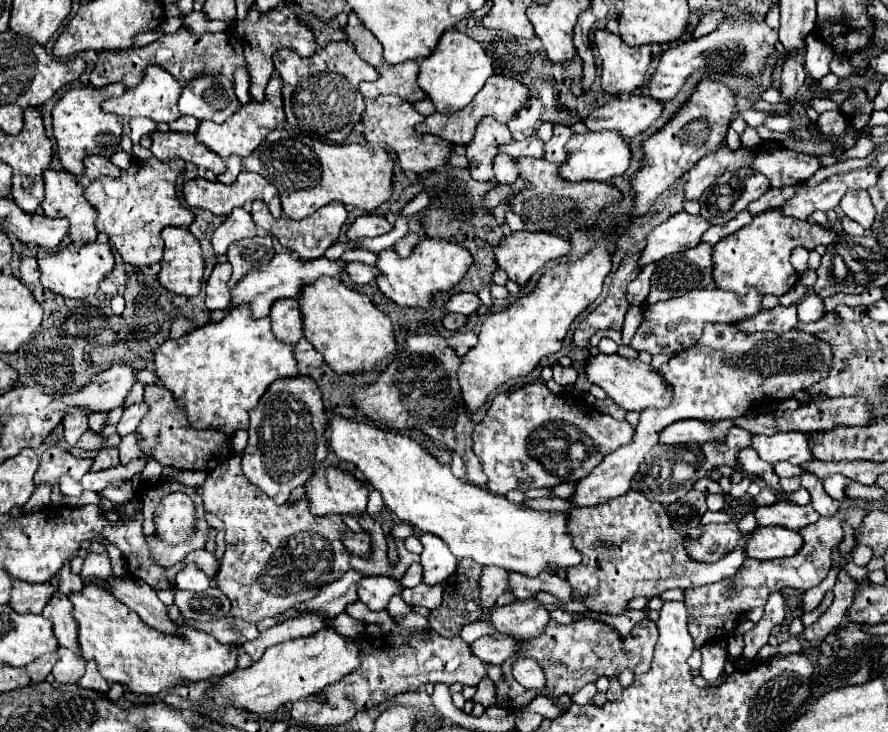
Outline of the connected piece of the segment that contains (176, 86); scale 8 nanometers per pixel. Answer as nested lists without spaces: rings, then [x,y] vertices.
[[[145,67],[143,71],[143,81],[137,87],[127,89],[121,97],[117,99],[105,99],[101,103],[101,109],[107,113],[115,113],[119,117],[149,117],[157,123],[173,123],[179,117],[179,111],[175,107],[177,99],[179,99],[179,91],[181,91],[181,83],[167,71],[163,71],[161,67]]]

